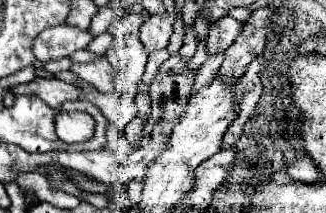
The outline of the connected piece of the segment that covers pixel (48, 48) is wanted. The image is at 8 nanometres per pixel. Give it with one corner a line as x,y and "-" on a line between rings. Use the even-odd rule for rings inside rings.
53,26
39,32
33,42
33,54
41,62
67,58
77,50
83,50
91,42
87,30
75,30
73,26

